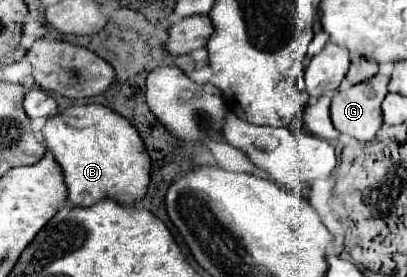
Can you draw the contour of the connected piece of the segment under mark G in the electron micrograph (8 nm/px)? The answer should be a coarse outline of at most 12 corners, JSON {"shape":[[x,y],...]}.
{"shape":[[391,76],[337,92],[331,118],[341,134],[371,140],[383,124]]}

